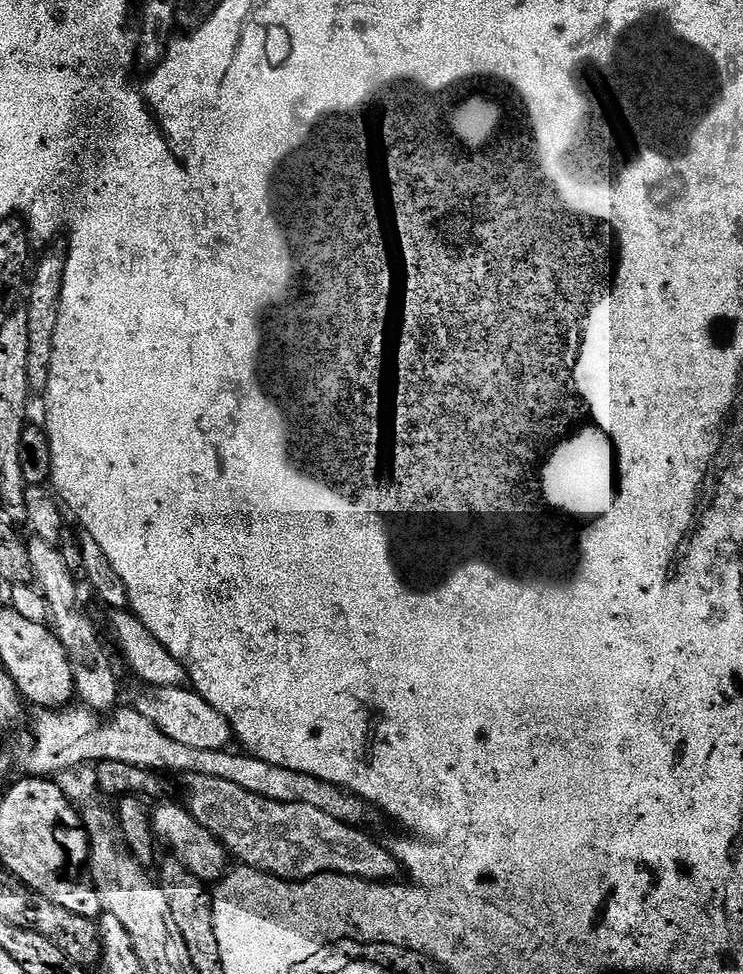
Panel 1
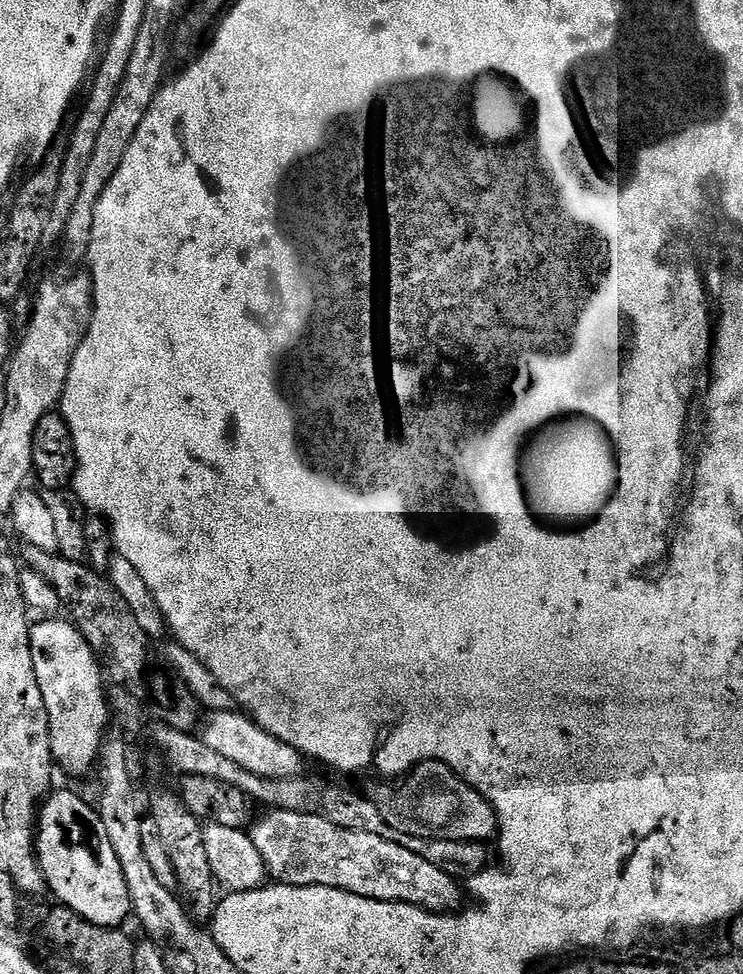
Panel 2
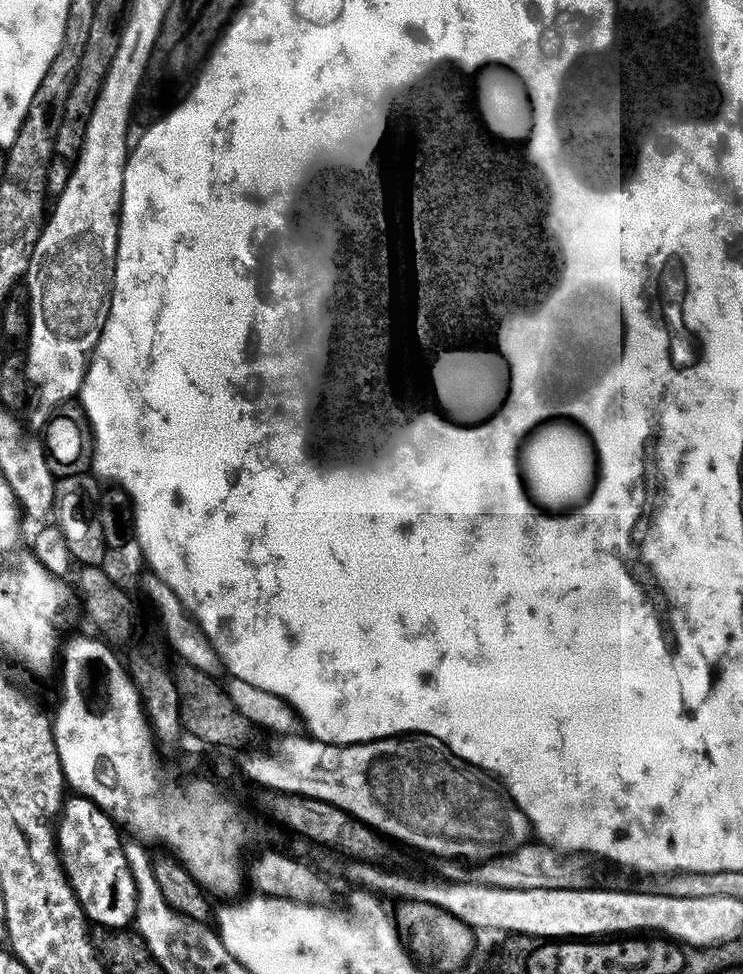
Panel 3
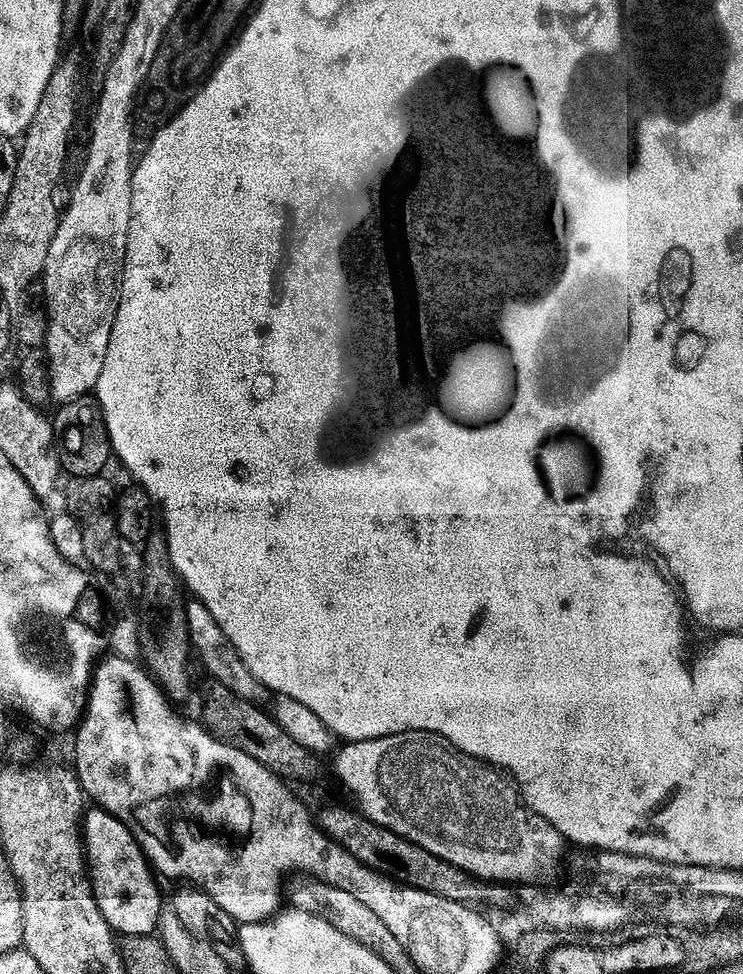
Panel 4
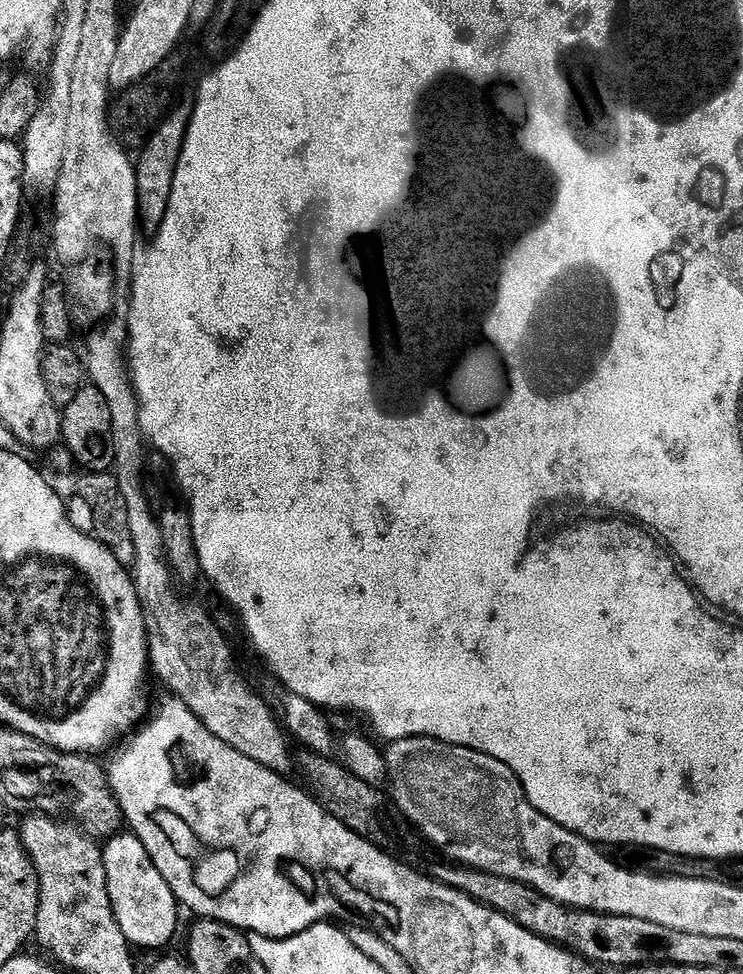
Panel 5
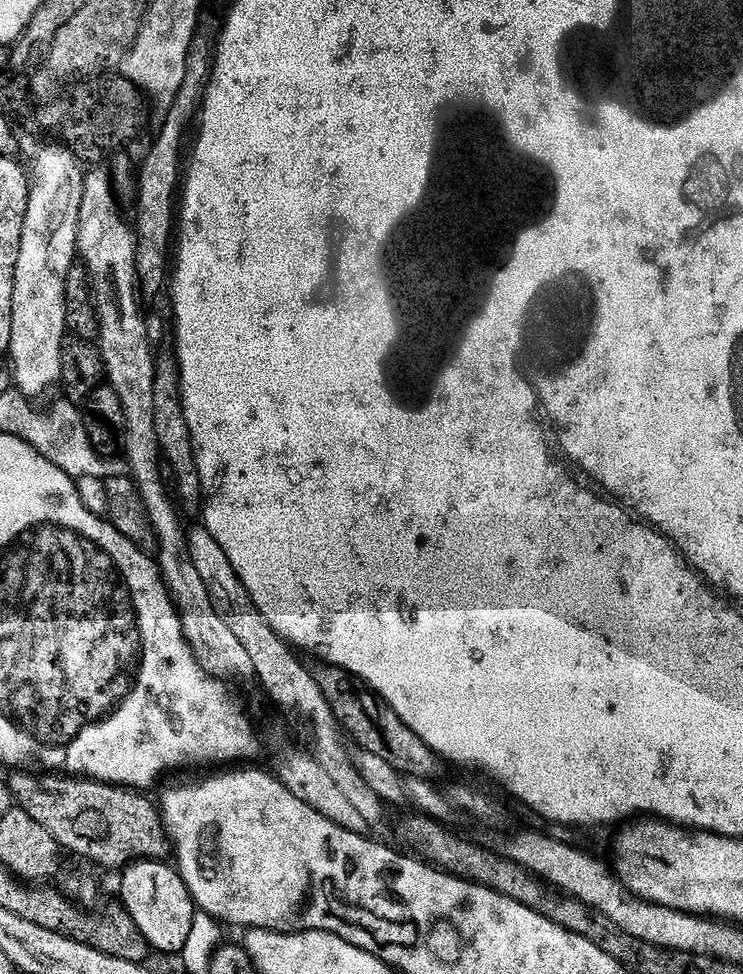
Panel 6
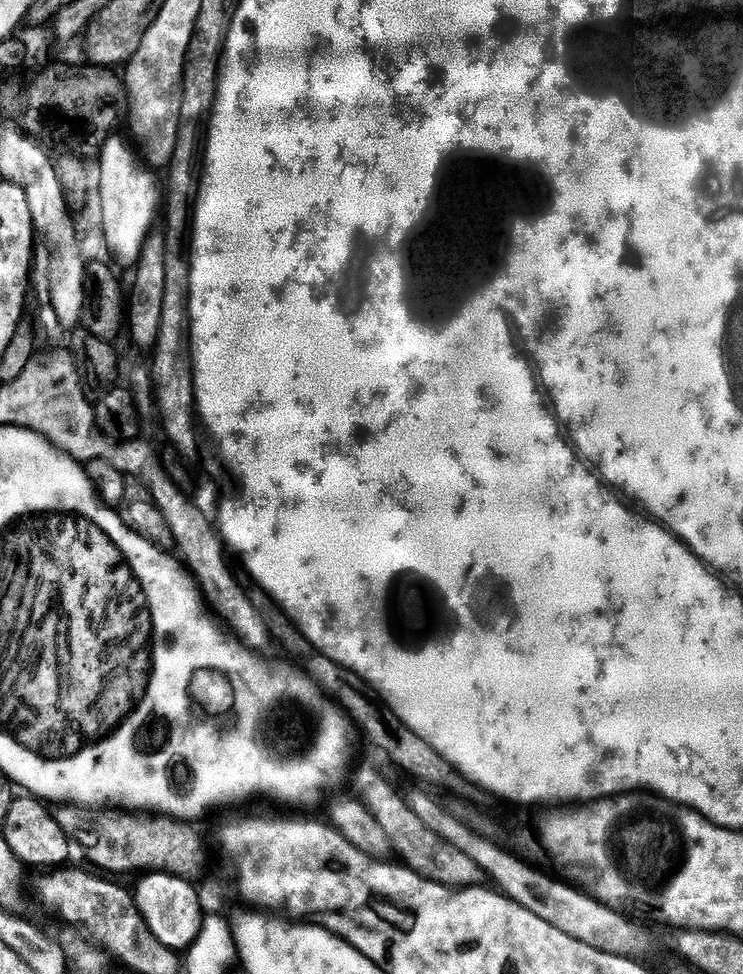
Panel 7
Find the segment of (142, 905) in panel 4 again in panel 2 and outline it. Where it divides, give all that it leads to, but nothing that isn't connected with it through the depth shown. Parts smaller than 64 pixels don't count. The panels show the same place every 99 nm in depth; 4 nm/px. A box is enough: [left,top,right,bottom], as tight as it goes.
[36,792,133,928]

